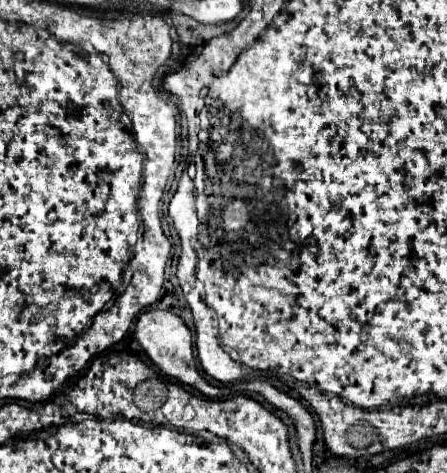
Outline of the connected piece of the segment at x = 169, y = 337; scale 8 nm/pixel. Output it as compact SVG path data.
M149 309L141 313L135 325L135 337L141 343L143 351L151 357L151 361L161 367L163 373L177 377L181 383L187 383L201 391L201 373L197 369L195 357L193 357L193 337L189 327L181 317L177 317L171 311L161 311L161 309Z

